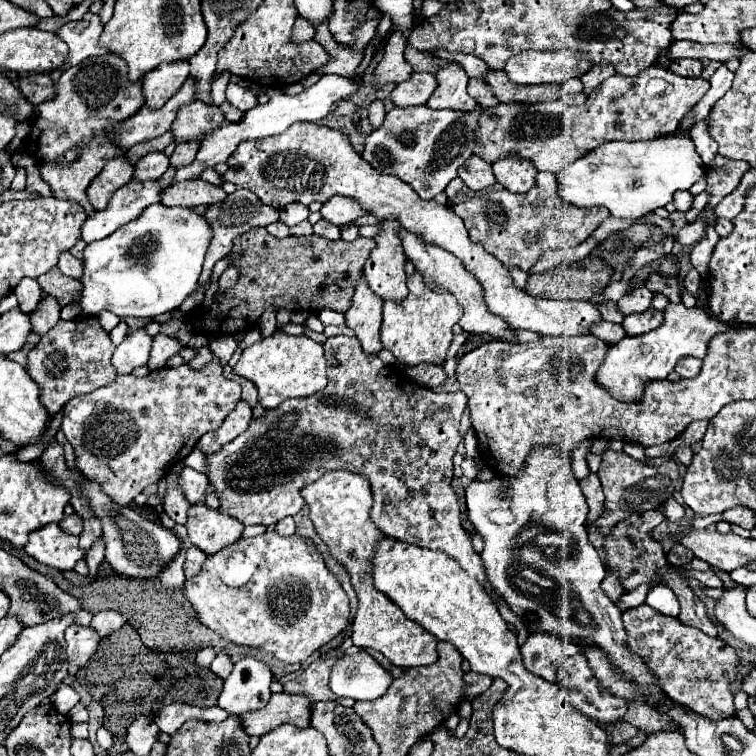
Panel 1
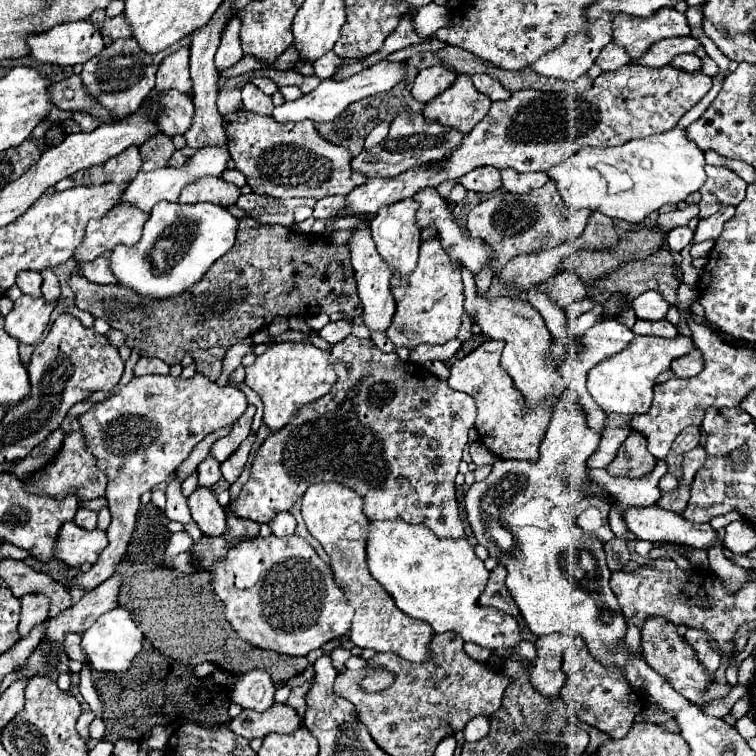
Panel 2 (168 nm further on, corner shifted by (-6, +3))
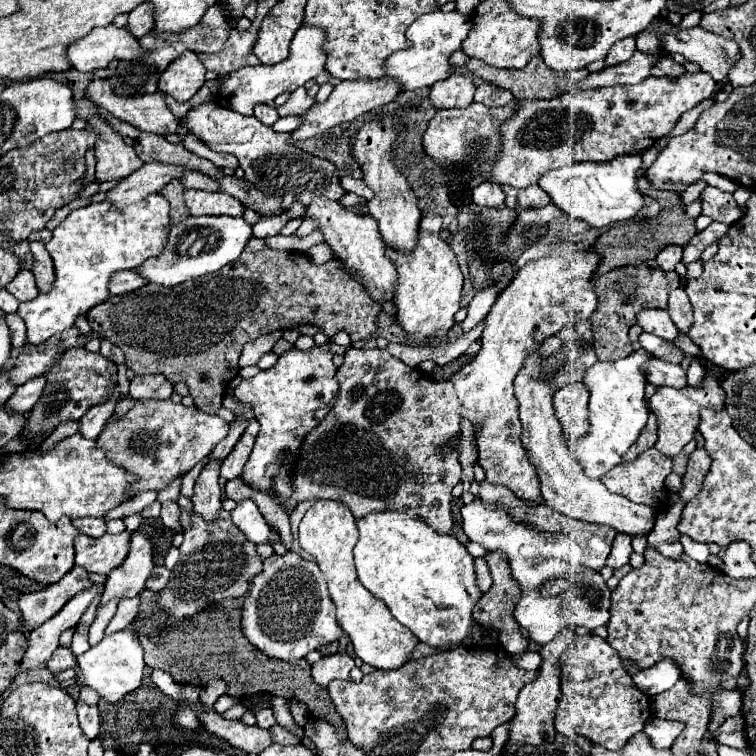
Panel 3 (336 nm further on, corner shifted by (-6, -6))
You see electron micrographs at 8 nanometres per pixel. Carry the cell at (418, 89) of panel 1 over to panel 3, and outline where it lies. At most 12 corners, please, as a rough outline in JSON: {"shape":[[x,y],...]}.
{"shape":[[452,74],[430,88],[436,108],[472,104],[474,80]]}

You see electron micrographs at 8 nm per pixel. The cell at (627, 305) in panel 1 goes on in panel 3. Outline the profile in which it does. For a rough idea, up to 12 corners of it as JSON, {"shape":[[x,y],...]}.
{"shape":[[644,308],[638,326],[674,342],[680,330],[666,310]]}

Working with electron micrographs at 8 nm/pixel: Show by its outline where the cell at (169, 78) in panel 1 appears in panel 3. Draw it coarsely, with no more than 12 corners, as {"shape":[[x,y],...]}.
{"shape":[[184,52],[160,76],[160,92],[188,102],[206,68]]}

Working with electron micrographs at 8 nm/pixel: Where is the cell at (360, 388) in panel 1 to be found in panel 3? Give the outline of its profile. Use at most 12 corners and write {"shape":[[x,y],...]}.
{"shape":[[388,350],[344,354],[286,510],[452,528],[462,408]]}

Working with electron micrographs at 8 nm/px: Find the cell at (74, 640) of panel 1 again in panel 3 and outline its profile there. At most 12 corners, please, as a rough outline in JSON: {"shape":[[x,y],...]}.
{"shape":[[58,646],[48,662],[48,670],[58,674],[76,666],[70,648]]}

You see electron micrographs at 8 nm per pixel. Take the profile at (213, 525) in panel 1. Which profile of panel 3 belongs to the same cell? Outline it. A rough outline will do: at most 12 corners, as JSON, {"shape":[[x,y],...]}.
{"shape":[[222,460],[202,468],[192,496],[194,512],[216,520]]}

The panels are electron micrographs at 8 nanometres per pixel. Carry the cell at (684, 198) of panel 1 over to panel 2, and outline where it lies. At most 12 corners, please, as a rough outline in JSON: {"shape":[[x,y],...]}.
{"shape":[[708,165],[698,217],[739,205],[748,184],[732,169]]}

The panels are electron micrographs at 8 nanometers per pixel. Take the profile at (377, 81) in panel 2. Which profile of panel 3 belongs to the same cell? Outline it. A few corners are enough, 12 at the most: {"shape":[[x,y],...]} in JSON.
{"shape":[[428,12],[412,48],[390,56],[386,76],[402,90],[452,74],[450,56],[474,28],[470,14]]}

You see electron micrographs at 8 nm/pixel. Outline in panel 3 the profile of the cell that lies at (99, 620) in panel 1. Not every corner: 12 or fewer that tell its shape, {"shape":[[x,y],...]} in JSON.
{"shape":[[128,630],[78,656],[78,682],[108,702],[142,684],[144,650]]}

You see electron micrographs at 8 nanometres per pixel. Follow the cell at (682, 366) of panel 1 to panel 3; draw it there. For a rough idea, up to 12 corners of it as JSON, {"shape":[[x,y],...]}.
{"shape":[[654,358],[644,364],[648,384],[684,388],[678,364]]}

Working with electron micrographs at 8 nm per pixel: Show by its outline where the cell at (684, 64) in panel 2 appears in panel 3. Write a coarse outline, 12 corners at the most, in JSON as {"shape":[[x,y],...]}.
{"shape":[[664,56],[652,66],[652,76],[678,78],[686,70]]}

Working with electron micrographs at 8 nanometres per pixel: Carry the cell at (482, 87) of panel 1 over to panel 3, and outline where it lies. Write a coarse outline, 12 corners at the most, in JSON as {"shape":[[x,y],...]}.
{"shape":[[480,84],[474,102],[504,106],[514,100],[512,92],[494,84]]}

